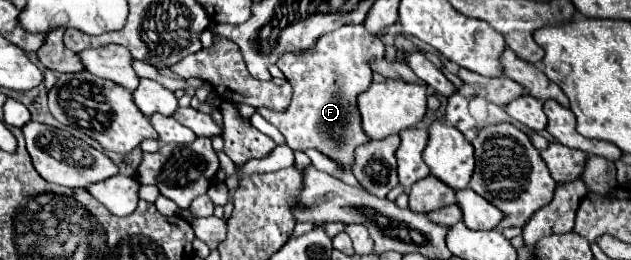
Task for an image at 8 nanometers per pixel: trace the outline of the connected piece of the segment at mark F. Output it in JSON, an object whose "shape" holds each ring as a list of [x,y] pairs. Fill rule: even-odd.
{"shape":[[[346,25],[324,35],[308,53],[286,53],[276,61],[276,65],[292,85],[292,103],[282,113],[274,113],[266,107],[258,107],[256,113],[280,129],[292,151],[318,149],[340,167],[352,169],[354,149],[370,141],[362,129],[356,105],[356,97],[372,85],[372,71],[368,65],[370,57],[384,57],[384,43],[362,25]]]}

